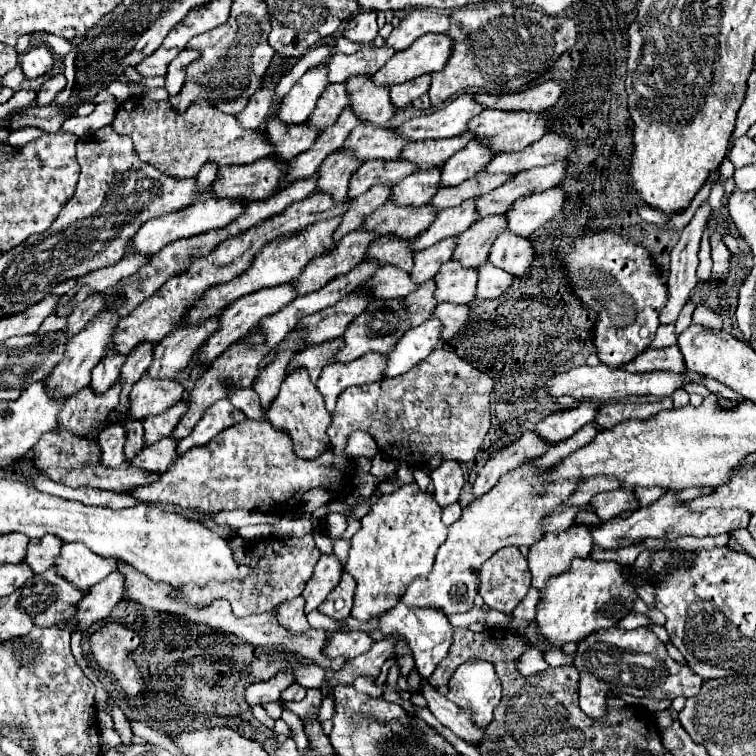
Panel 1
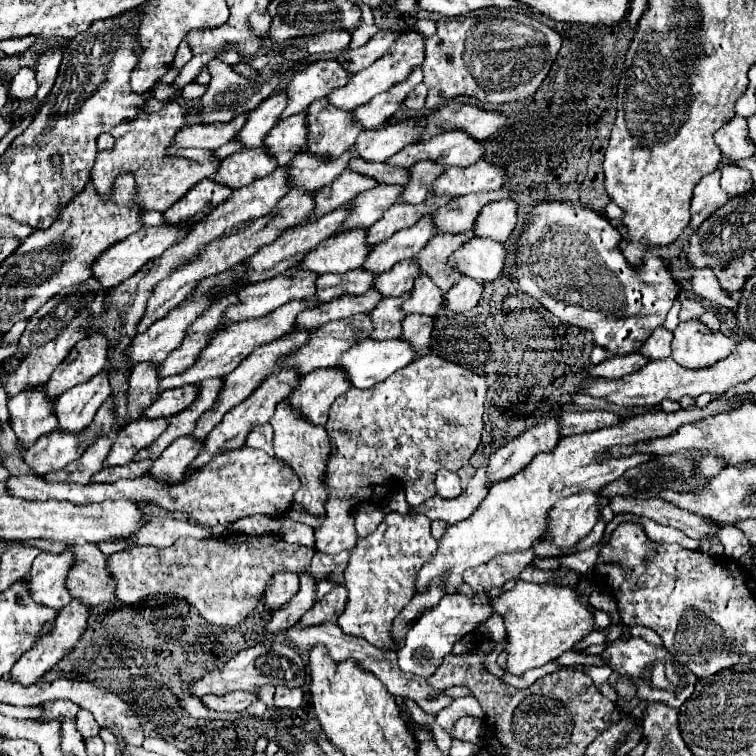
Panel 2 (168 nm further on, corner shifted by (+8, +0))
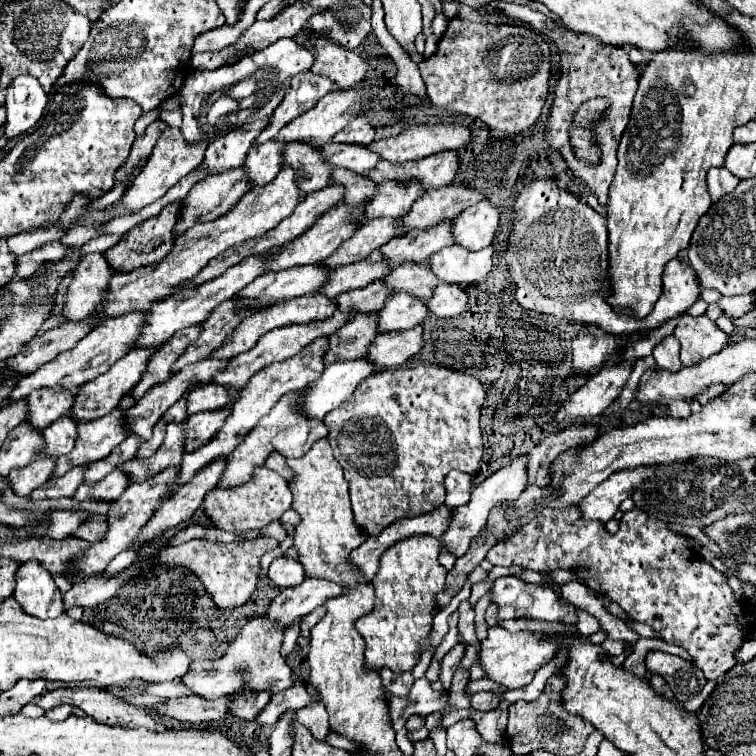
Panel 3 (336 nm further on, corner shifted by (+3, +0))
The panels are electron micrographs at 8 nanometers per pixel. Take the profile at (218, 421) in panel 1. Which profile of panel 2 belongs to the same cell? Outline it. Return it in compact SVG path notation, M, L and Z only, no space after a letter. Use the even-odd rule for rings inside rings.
M192 434L176 438L162 452L162 456L154 460L154 466L150 472L158 480L178 482L184 476L184 470L188 468L192 458L196 458L196 454L200 454L200 446L204 446L204 442L196 442L196 438L192 438Z

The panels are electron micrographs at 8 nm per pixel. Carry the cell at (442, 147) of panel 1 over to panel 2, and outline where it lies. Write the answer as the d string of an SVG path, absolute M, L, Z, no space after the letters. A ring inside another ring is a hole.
M352 158L350 160L350 170L356 170L360 174L372 176L378 182L386 182L386 184L400 184L404 186L404 182L408 182L408 170L396 170L394 166L388 166L388 162L364 162L364 158Z

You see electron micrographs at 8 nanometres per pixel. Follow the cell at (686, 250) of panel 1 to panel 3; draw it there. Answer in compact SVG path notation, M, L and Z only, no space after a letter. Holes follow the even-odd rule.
M725 166L711 168L707 174L707 186L709 186L709 194L711 194L713 202L717 202L721 196L735 190L737 184L739 184L739 178L735 174L731 174Z

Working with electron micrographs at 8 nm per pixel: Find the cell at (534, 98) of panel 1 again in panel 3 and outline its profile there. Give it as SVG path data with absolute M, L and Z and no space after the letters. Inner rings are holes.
M433 124L409 126L401 134L371 142L367 148L379 154L381 160L403 164L407 160L421 160L437 152L459 150L471 140L471 130L461 124Z

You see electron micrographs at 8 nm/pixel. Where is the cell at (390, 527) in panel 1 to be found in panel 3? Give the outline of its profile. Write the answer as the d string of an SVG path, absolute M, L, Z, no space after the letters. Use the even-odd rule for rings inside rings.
M413 536L407 540L397 542L395 546L387 548L381 556L379 572L373 578L375 588L375 608L371 614L357 620L357 630L367 642L365 648L365 668L379 672L381 668L389 668L393 672L411 672L421 656L421 638L429 634L433 612L437 610L437 594L443 590L447 570L439 564L439 550L441 544L437 538L431 536Z

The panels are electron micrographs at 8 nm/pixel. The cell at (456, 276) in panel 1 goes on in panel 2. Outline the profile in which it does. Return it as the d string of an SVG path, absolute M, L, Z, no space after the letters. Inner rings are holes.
M420 274L414 282L412 298L402 304L406 314L438 314L444 308L444 292L428 278L428 274Z

